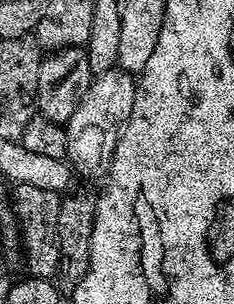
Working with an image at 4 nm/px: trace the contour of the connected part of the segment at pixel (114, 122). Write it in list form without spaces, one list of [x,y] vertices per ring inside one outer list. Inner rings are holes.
[[[122,69],[104,71],[83,95],[77,113],[69,117],[67,128],[67,159],[76,172],[83,175],[106,176],[111,169],[117,141],[127,126],[127,118],[135,100],[136,76]]]

